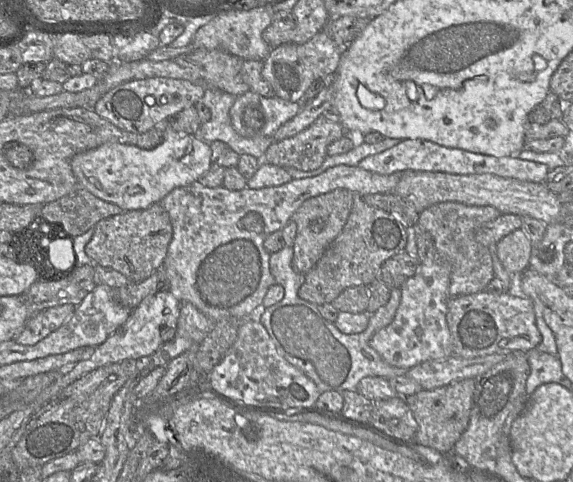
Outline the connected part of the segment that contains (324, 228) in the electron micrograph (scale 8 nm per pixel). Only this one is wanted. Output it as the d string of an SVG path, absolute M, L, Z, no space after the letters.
M336 189L303 202L292 215L297 225L293 243L292 267L300 274L307 274L318 262L327 248L341 233L353 206L354 194L345 189Z

